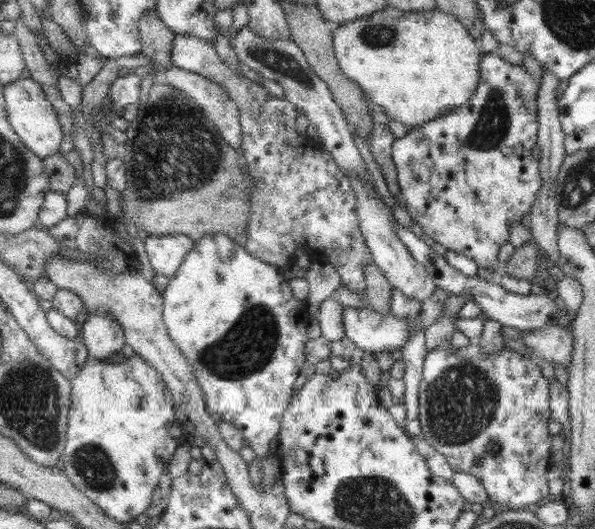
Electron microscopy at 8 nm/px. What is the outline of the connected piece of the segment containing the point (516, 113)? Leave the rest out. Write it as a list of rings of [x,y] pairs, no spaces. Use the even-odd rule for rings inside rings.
[[[494,52],[484,53],[480,57],[479,79],[472,96],[460,106],[454,107],[444,116],[436,117],[427,123],[422,123],[407,128],[401,138],[394,138],[391,144],[391,159],[395,168],[395,177],[401,198],[404,200],[407,211],[411,215],[411,220],[421,227],[423,236],[430,237],[433,241],[442,245],[446,251],[456,252],[472,260],[477,268],[487,269],[489,272],[497,273],[501,265],[498,263],[498,249],[508,241],[509,228],[513,222],[519,222],[522,216],[526,216],[532,206],[536,193],[541,185],[538,161],[532,157],[530,150],[537,142],[537,108],[536,99],[539,86],[530,76],[523,65],[510,64],[500,58]]]

